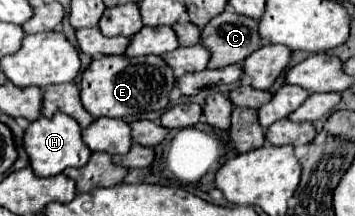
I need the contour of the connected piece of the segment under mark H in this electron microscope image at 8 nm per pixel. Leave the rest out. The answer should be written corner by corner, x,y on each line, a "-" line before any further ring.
57,113
49,119
41,117
41,119
33,121
29,125
29,129
25,131
23,141
25,141
27,155
31,159
31,169
39,177
59,175
67,167
83,167
89,161
89,155
93,153
93,151
89,151
89,147
85,147
83,139
81,139
79,123
75,123
73,117
69,117
65,113

